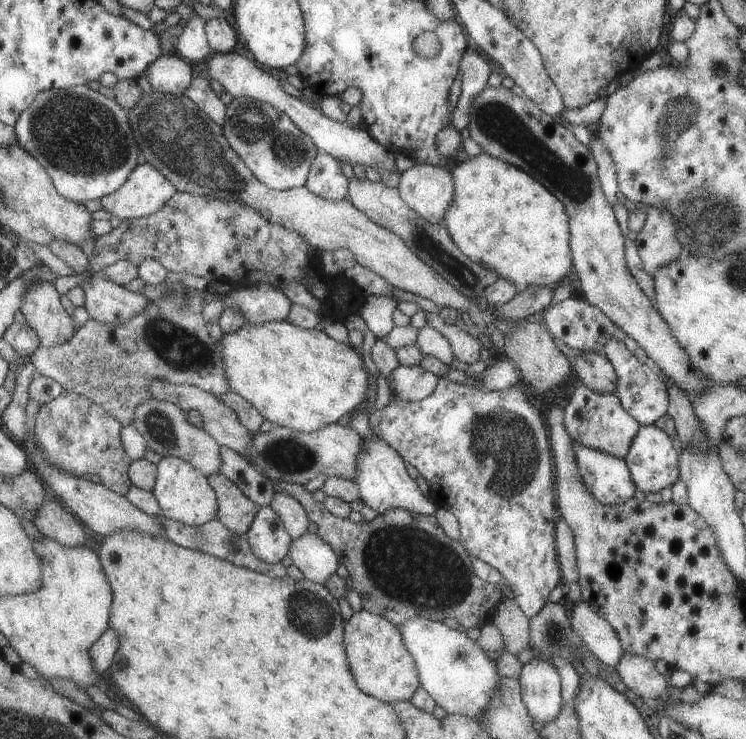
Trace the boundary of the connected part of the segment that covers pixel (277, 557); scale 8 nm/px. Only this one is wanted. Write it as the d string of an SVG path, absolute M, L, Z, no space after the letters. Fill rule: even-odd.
M272 506L260 507L247 534L254 553L269 564L280 562L291 552L294 538Z

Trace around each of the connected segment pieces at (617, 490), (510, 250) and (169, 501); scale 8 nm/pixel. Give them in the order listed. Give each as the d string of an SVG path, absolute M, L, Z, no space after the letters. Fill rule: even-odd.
M573 442L573 454L583 484L597 502L617 506L633 498L636 488L624 460L585 448L577 442Z
M483 152L459 161L449 174L453 181L453 200L443 214L442 223L469 260L488 268L519 290L529 285L554 287L571 272L565 209L532 176Z
M162 457L158 463L158 480L154 489L166 518L183 524L201 526L219 516L220 502L217 491L206 474L179 457Z

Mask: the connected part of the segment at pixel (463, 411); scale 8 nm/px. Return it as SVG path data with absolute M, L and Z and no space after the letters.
M438 378L434 391L424 399L408 401L401 400L401 398L393 398L391 402L375 408L368 416L370 430L375 432L381 440L385 440L405 462L411 464L417 470L418 474L425 480L429 490L431 490L431 494L439 500L439 505L455 516L460 532L460 543L467 554L479 558L479 560L485 562L491 568L495 568L503 576L505 584L509 586L513 593L513 598L518 601L521 612L524 612L528 619L535 616L543 608L543 605L548 602L549 592L553 590L557 583L562 581L561 576L559 576L560 568L555 548L557 510L554 492L553 461L551 451L548 448L547 430L545 430L545 424L543 424L541 417L539 410L529 404L529 400L527 400L518 384L498 391L484 391L470 386L455 384L447 378Z

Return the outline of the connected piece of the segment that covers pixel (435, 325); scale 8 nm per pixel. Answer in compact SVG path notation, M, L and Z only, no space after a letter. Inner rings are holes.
M423 312L423 314L427 326L437 330L449 342L454 358L467 364L479 360L481 345L475 338L471 338L469 333L455 325L445 323L437 313Z

